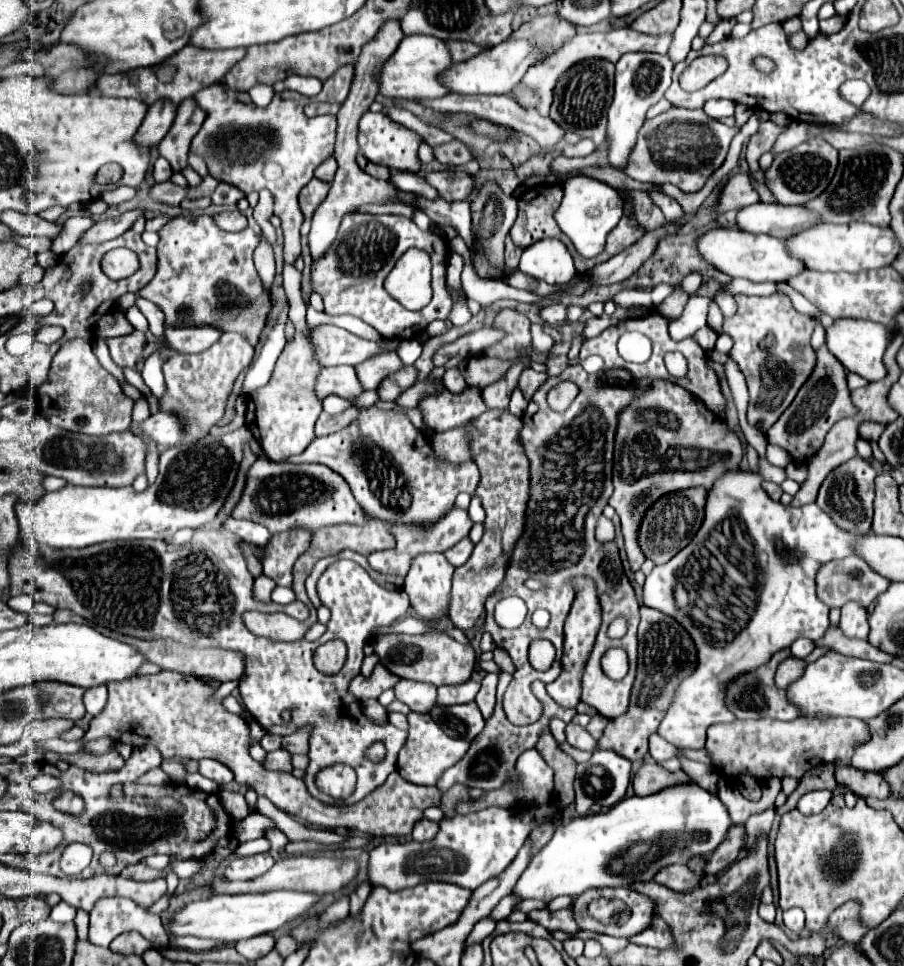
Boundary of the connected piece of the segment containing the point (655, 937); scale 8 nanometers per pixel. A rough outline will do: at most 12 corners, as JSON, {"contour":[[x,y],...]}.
{"contour":[[656,916],[656,926],[648,926],[630,938],[632,944],[668,948],[672,932]]}

